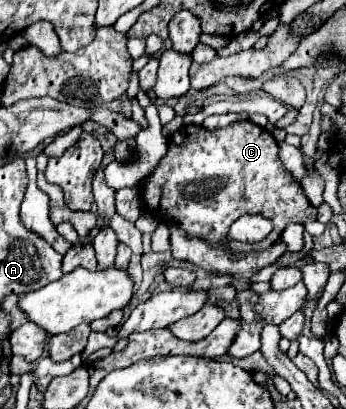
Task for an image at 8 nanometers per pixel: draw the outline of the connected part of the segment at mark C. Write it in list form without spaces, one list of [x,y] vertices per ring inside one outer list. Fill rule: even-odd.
[[[240,120],[236,124],[230,124],[230,126],[214,130],[214,132],[210,132],[202,126],[194,126],[194,124],[186,126],[186,136],[184,136],[184,132],[174,132],[170,136],[168,152],[156,164],[152,174],[142,182],[140,200],[142,200],[144,208],[150,214],[154,214],[158,220],[172,222],[178,228],[182,228],[190,238],[204,240],[212,246],[226,244],[230,252],[268,248],[280,238],[286,224],[290,224],[290,222],[304,224],[306,218],[316,216],[316,208],[308,202],[300,184],[294,182],[292,176],[282,168],[282,164],[278,160],[278,144],[276,144],[274,136],[270,140],[268,130],[264,130],[264,128],[260,128],[260,126],[256,126],[248,120]],[[212,182],[218,182],[218,186],[210,188]],[[242,214],[262,214],[264,218],[272,220],[274,222],[272,232],[258,244],[242,244],[242,242],[236,242],[236,240],[228,240],[230,224],[236,218],[240,218]]]

